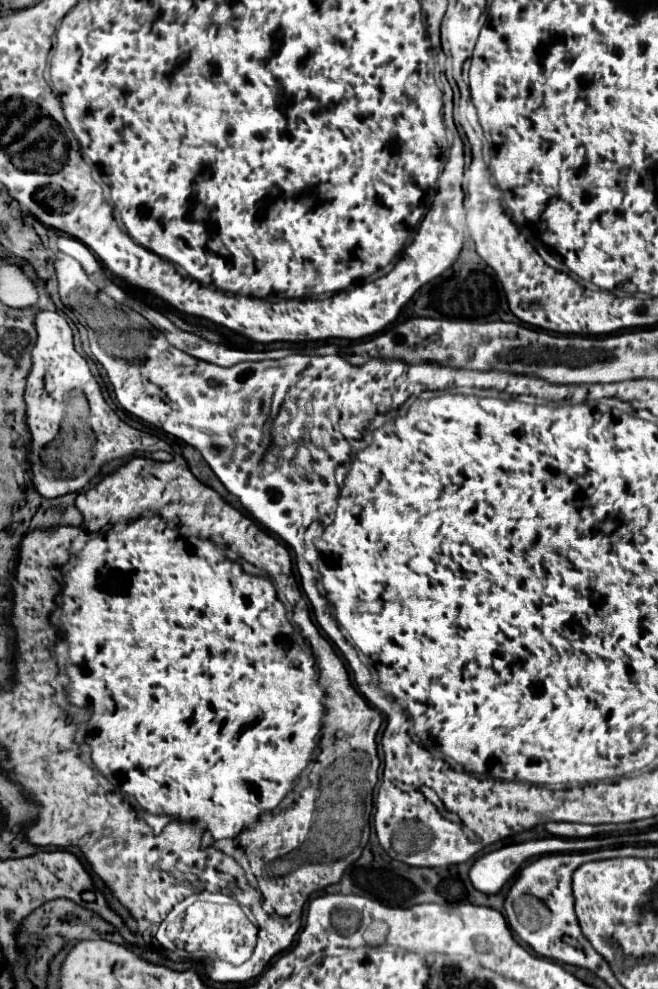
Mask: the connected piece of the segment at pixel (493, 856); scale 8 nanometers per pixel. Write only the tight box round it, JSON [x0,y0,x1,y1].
[470,836,582,894]

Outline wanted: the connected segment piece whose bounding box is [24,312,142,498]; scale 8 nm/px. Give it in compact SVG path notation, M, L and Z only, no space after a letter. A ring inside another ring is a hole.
M38 312L34 326L38 340L32 348L34 366L24 394L32 432L28 458L32 462L36 490L44 498L56 498L82 490L98 476L106 462L142 452L142 432L122 422L106 404L88 362L74 350L72 330L62 314Z

